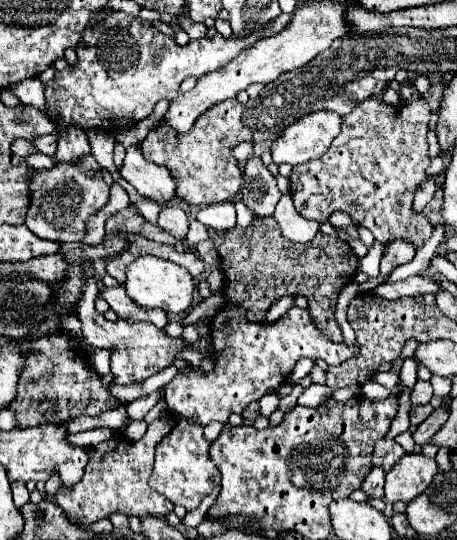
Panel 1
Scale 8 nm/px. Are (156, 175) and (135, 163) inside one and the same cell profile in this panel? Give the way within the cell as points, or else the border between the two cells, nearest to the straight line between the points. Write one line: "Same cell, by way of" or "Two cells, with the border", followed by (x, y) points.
Same cell, by way of (145, 169)

